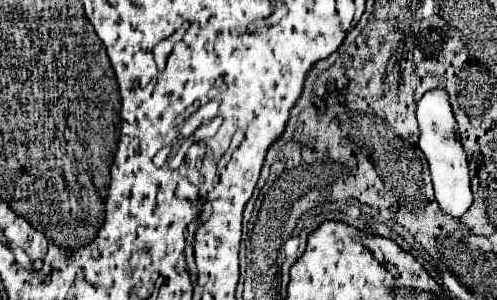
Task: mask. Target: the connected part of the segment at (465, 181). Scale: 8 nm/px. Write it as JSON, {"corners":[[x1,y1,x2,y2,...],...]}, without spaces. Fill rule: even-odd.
{"corners":[[444,89,428,91,416,105,416,119,418,119,418,129,420,129,418,147,430,165,434,197,444,213,452,217,462,217,472,205,472,191,470,191,466,155,460,145,460,137,456,131,456,119,452,115,446,91]]}

